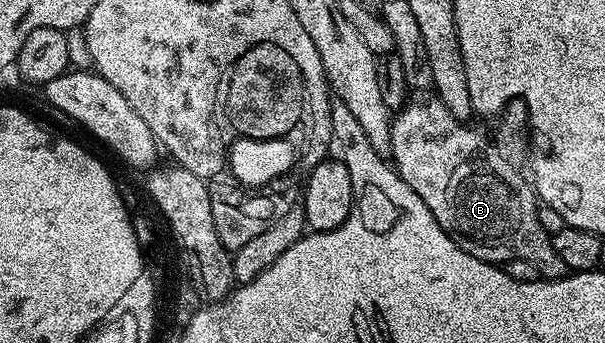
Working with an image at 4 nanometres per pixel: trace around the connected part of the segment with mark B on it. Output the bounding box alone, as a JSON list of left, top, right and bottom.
[390,100,568,278]

